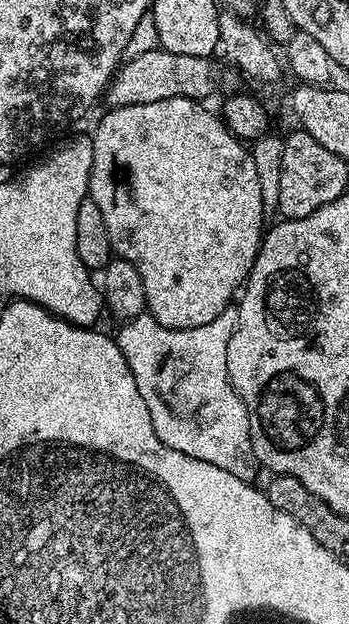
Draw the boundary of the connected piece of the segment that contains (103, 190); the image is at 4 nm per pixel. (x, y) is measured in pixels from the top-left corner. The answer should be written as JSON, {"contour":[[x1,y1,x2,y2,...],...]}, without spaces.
{"contour":[[162,98,162,102,112,108,101,118,96,132,91,133,94,162,88,175,88,196,94,202,98,202,98,210,102,210,102,219,106,221,106,231,110,234,113,253,119,259,133,264,138,270,138,278,142,278,147,315,167,328,197,328,214,322,214,318,218,318,218,314,222,314,222,310,233,303,238,289,247,281,266,231,266,223,264,224,266,209,262,202,258,170,254,170,251,151,228,131,228,127,217,113,215,116,204,107,203,103,190,98]]}

